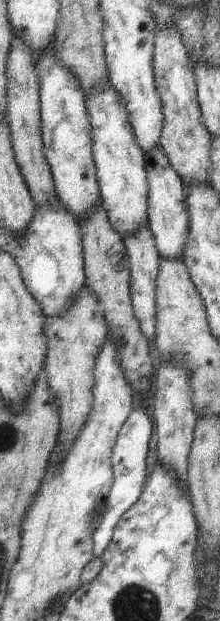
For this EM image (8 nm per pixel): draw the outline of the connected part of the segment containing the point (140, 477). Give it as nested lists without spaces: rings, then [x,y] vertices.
[[[136,409],[131,411],[118,430],[111,455],[112,483],[107,498],[104,501],[101,518],[95,530],[91,533],[93,543],[91,555],[100,559],[102,552],[111,540],[115,523],[120,516],[138,499],[142,491],[146,475],[146,453],[148,453],[148,439],[152,433],[152,419],[149,410]]]

